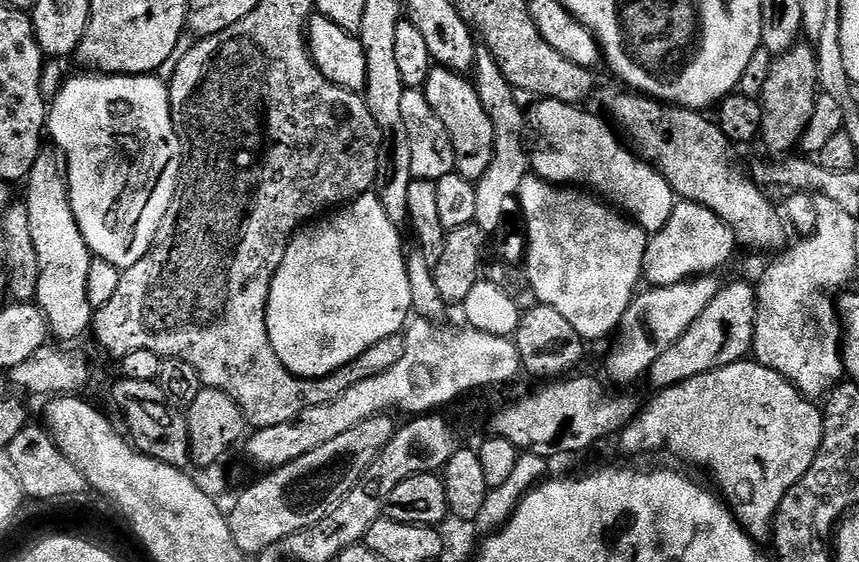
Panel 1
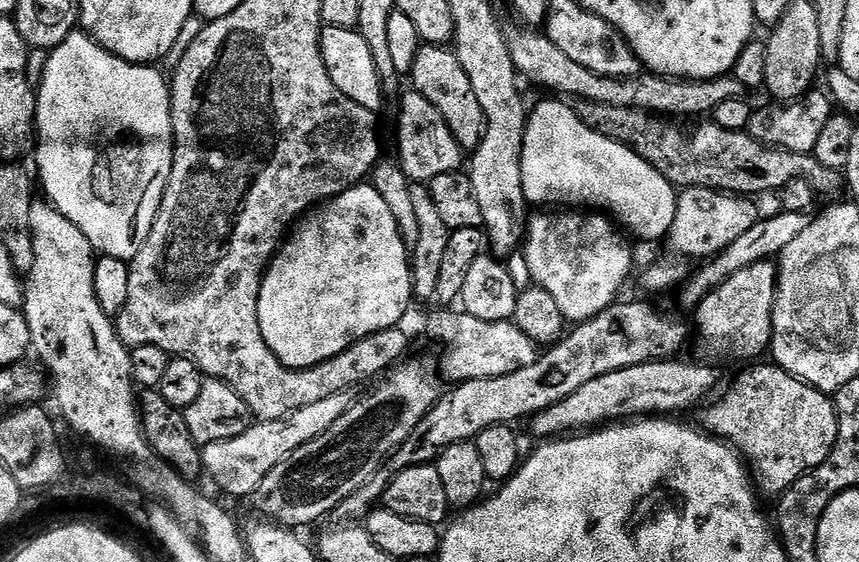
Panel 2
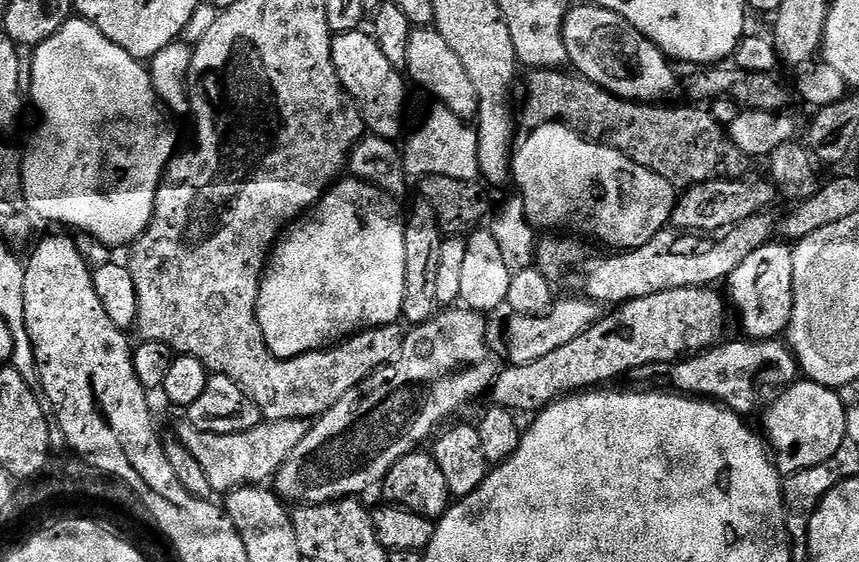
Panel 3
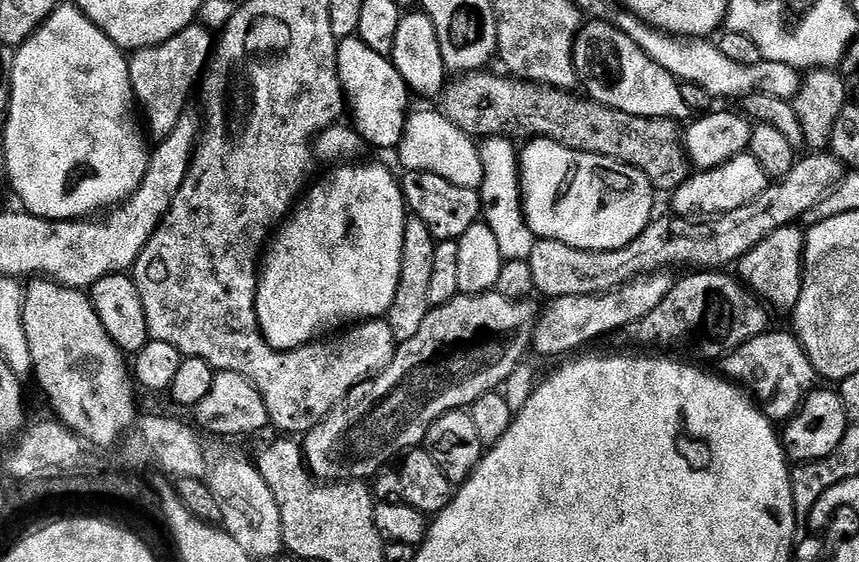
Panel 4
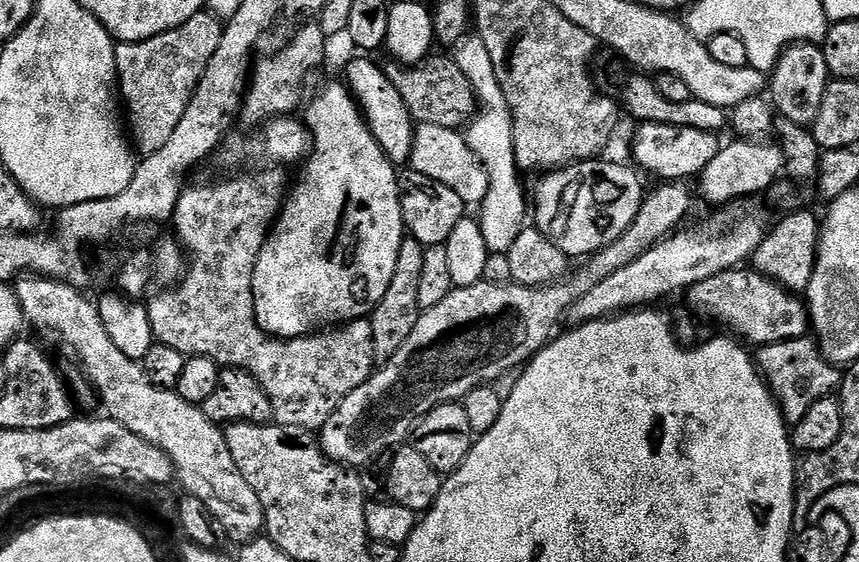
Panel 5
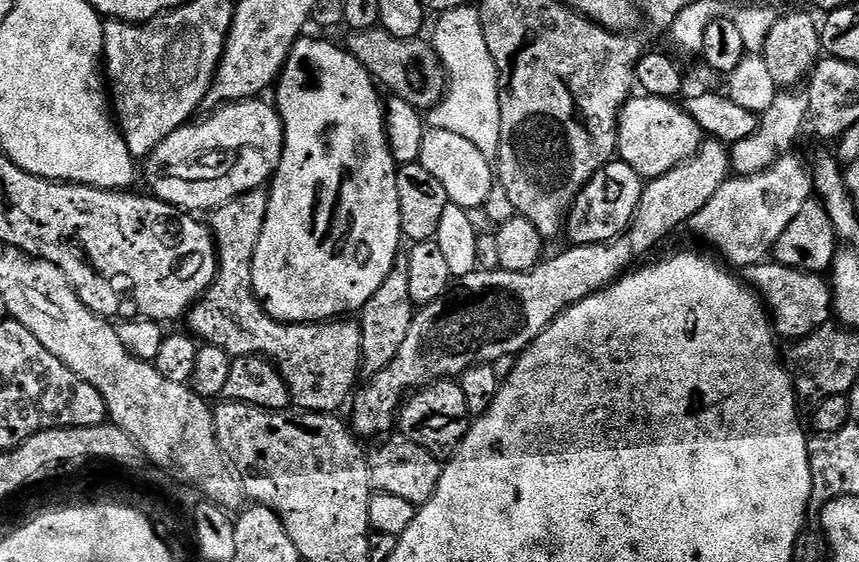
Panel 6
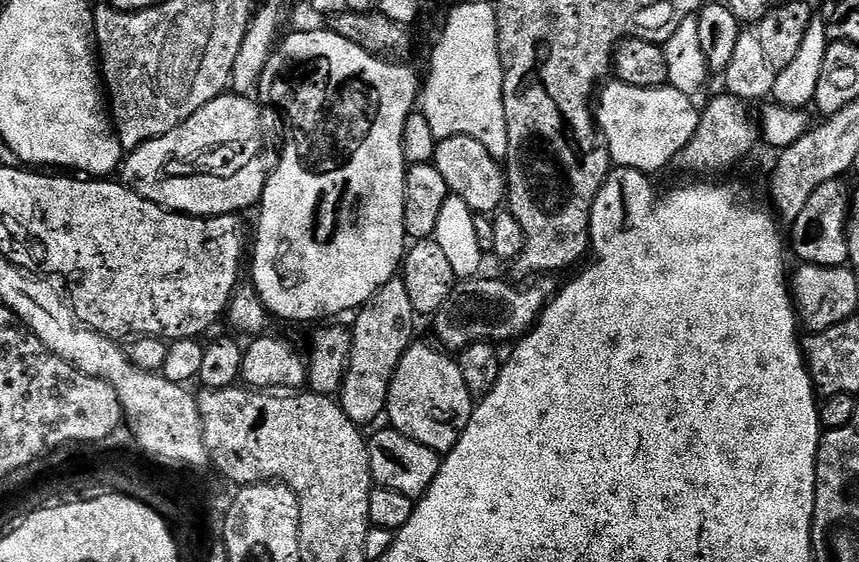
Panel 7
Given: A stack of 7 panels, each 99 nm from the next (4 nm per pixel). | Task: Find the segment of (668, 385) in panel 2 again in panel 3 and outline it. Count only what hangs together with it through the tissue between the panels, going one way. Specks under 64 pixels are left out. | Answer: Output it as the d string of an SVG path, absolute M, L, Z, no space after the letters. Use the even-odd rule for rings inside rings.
M725 339L715 348L671 365L671 387L677 393L723 404L742 418L763 413L801 375L796 355L783 339Z

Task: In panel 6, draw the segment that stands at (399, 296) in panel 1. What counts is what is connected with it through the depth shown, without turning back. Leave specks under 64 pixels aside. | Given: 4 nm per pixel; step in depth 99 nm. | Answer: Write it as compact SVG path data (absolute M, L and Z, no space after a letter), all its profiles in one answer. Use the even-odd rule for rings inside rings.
M300 38L292 48L278 83L275 85L276 100L274 107L280 113L284 127L284 153L276 175L270 181L268 209L262 226L262 238L258 238L258 250L254 250L254 290L260 299L260 305L282 324L319 324L349 314L359 313L361 308L378 294L378 286L386 282L390 270L396 265L397 256L401 255L402 233L400 231L400 207L398 206L398 165L388 145L388 132L384 129L385 101L380 101L381 89L373 76L354 58L347 47L331 44L328 40L306 40Z

